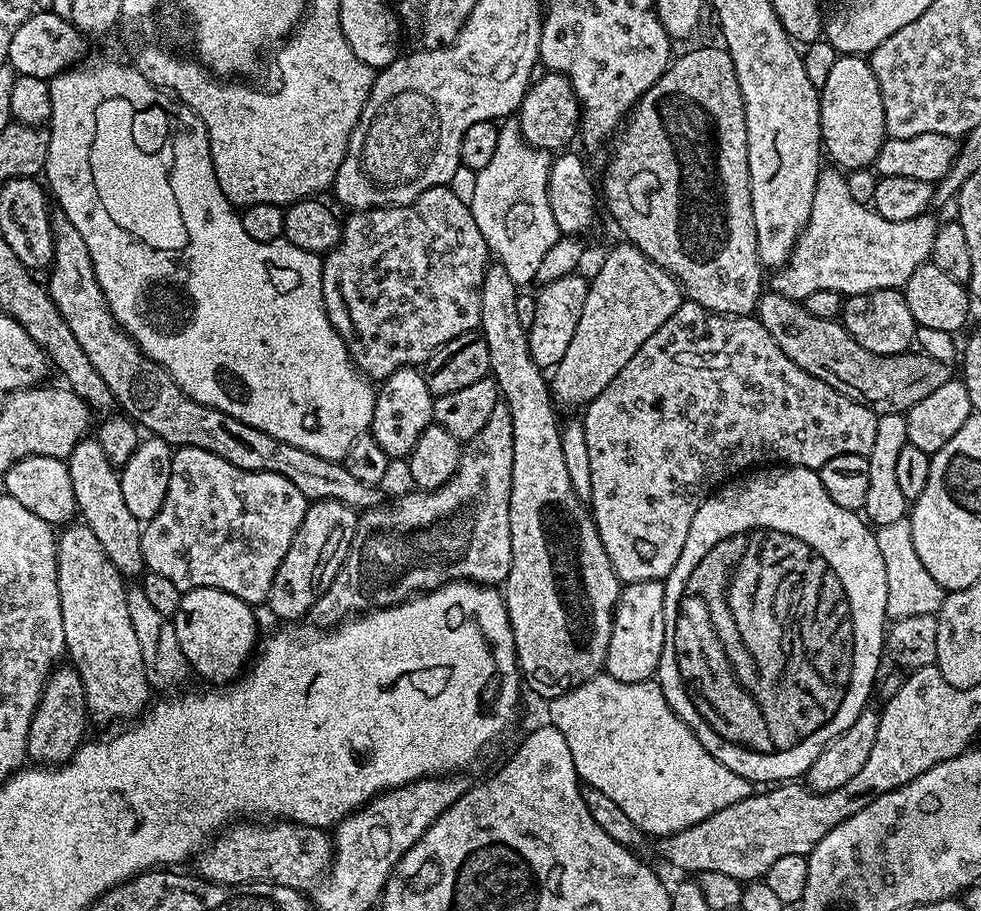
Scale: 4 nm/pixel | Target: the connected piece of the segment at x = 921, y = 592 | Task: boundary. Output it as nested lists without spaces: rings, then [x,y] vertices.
[[[907,518],[898,522],[890,522],[890,526],[875,529],[878,551],[882,553],[882,562],[886,566],[886,610],[892,620],[914,618],[915,616],[936,616],[944,601],[946,590],[934,578],[930,578],[930,570],[922,566],[922,558],[918,558],[918,550],[914,550],[914,536]]]

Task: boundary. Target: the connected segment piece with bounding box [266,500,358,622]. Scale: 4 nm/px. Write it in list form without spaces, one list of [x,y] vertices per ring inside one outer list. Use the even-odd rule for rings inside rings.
[[[317,500],[309,503],[306,514],[302,518],[302,526],[294,534],[294,542],[290,550],[286,550],[286,558],[282,558],[282,566],[278,566],[278,574],[274,574],[274,582],[270,586],[270,594],[266,601],[267,607],[272,607],[272,612],[284,622],[296,622],[299,616],[304,616],[313,607],[319,605],[321,596],[334,582],[342,562],[348,557],[348,548],[352,545],[356,521],[358,519],[357,509],[346,506],[337,500]]]

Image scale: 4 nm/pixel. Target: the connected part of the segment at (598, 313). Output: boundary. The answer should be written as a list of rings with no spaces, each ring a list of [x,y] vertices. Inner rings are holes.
[[[620,242],[617,248],[609,247],[601,269],[591,277],[582,316],[575,327],[570,346],[551,373],[550,391],[553,397],[561,405],[580,404],[579,406],[587,406],[594,398],[598,398],[598,394],[602,394],[602,390],[614,382],[622,366],[626,366],[626,362],[638,354],[642,342],[646,342],[646,338],[650,338],[650,334],[654,334],[654,330],[658,330],[658,326],[662,326],[662,322],[666,322],[666,318],[670,318],[670,314],[674,314],[681,303],[682,289],[679,282],[666,270],[662,270],[662,266],[646,258],[642,250],[627,242]]]

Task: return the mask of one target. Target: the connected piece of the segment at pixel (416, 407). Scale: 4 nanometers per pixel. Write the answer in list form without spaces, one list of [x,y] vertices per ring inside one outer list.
[[[419,367],[399,368],[387,376],[379,385],[374,402],[374,418],[370,429],[371,436],[382,446],[389,458],[406,458],[414,450],[414,442],[433,423],[432,391],[426,386],[426,378]]]

